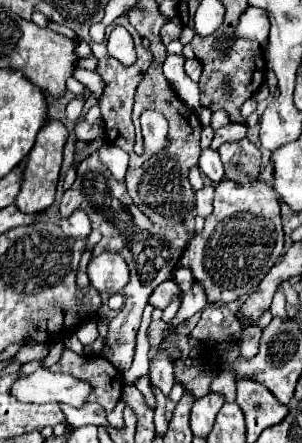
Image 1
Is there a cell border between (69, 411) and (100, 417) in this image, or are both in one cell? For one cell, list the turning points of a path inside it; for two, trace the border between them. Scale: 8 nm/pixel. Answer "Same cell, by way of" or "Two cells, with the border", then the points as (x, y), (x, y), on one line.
Same cell, by way of (100, 418)

